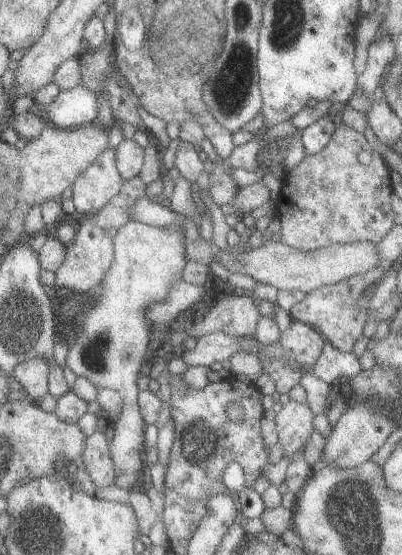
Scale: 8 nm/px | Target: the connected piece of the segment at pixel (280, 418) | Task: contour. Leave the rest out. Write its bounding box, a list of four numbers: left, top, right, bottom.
[275,400,314,460]

